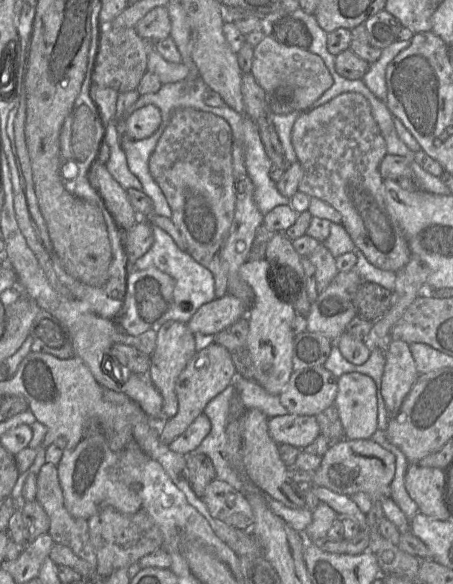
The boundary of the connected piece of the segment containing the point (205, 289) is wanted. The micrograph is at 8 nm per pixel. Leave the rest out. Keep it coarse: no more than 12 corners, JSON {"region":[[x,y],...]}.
{"region":[[152,225],[154,242],[132,269],[175,281],[172,307],[154,322],[187,324],[216,298],[213,274]]}

